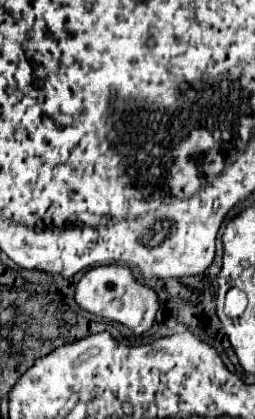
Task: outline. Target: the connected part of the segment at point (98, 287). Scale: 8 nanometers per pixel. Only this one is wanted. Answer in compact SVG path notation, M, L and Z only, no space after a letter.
M101 265L101 267L89 269L77 283L75 301L81 309L85 309L89 313L95 313L95 315L101 315L111 321L127 325L135 335L141 335L147 329L151 329L155 315L159 311L157 293L151 287L141 285L133 277L131 269L123 267L123 265Z

